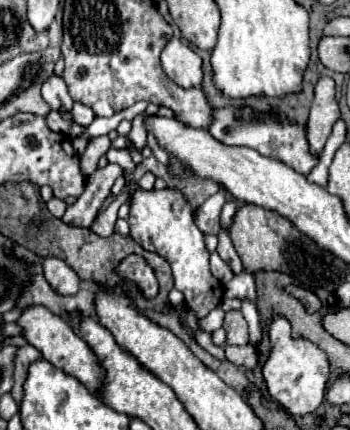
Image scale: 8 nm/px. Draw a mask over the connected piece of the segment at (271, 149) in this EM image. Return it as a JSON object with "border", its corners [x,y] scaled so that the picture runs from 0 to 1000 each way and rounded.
{"border":[[[663,247],[611,256],[611,284],[600,293],[600,312],[646,340],[709,340],[709,344],[737,349],[749,363],[806,372],[811,381],[834,386],[857,405],[880,405],[909,381],[909,363],[886,358],[886,349],[880,349],[874,302],[863,293],[806,288],[794,274],[726,265],[714,251],[691,256],[691,284],[686,284],[686,260],[674,260]]]}

